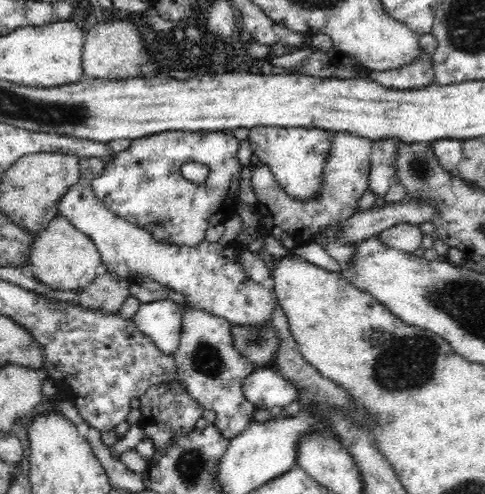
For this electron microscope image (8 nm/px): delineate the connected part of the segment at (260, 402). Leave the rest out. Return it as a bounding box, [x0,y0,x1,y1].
[244,368,297,409]

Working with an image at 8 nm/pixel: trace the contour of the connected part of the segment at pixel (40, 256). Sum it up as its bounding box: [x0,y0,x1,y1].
[30,217,102,290]

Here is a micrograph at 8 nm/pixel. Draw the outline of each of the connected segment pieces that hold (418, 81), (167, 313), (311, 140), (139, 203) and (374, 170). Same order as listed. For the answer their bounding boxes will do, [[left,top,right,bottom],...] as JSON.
[[370,33,438,89],[133,300,183,354],[247,127,333,199],[89,131,241,247],[368,139,402,207]]

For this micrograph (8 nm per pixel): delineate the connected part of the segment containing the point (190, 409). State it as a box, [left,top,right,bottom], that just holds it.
[136,381,205,451]

